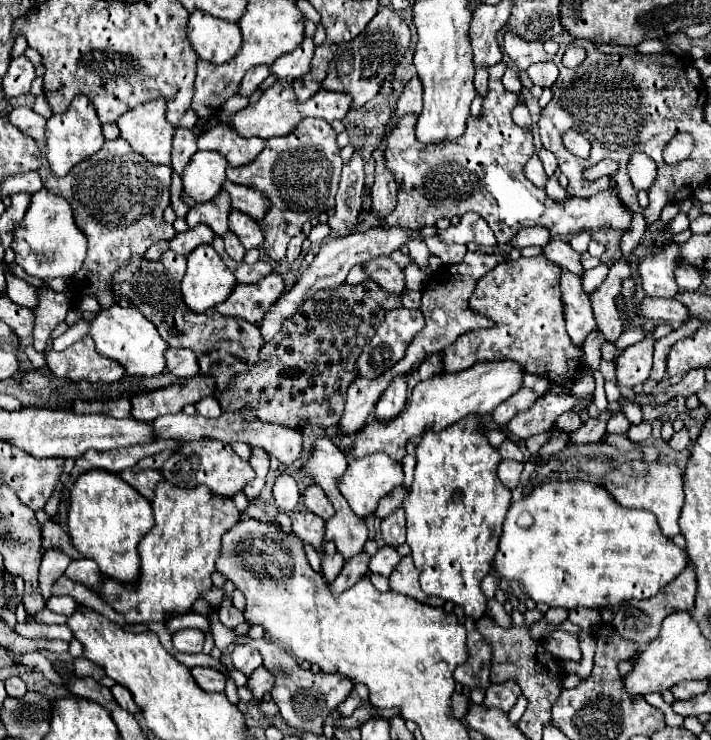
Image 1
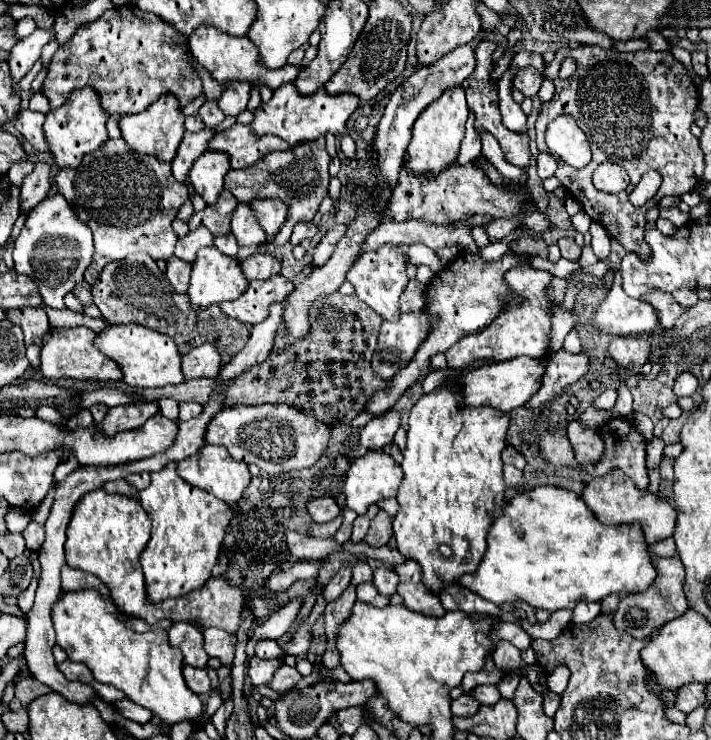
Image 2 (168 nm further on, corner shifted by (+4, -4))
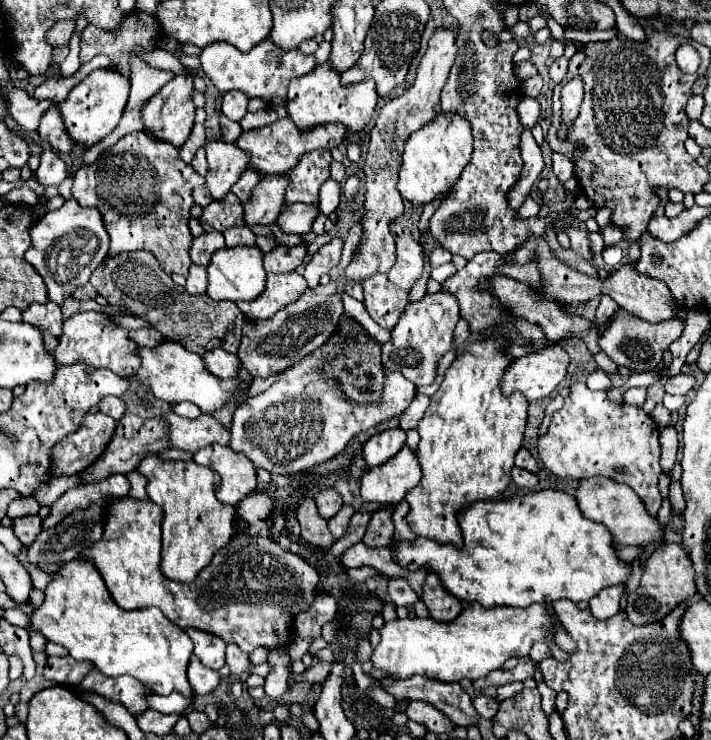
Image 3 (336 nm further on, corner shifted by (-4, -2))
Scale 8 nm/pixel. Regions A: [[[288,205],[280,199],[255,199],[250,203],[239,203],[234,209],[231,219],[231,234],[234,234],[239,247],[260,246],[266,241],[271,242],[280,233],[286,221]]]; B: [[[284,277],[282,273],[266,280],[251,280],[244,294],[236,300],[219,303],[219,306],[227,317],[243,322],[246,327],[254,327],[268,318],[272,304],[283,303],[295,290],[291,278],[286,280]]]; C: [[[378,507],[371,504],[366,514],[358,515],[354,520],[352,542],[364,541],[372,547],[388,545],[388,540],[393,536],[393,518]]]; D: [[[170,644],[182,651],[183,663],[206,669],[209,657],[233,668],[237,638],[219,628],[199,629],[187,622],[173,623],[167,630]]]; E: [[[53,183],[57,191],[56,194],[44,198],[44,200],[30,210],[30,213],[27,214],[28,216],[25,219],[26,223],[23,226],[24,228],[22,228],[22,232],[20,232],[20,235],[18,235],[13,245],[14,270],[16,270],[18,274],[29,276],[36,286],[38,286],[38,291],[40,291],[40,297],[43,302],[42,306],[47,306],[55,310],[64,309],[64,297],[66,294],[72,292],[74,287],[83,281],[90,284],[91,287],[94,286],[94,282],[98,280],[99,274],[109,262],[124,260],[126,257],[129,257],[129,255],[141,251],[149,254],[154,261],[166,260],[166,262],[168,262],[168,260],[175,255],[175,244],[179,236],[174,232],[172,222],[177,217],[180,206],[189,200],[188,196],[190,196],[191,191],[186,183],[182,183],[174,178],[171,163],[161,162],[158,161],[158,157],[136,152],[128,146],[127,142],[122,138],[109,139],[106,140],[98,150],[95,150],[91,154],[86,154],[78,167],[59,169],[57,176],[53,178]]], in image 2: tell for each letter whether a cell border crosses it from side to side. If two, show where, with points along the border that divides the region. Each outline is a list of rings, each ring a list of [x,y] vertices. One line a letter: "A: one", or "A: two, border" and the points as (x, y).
A: two, border (249, 203), (248, 205), (252, 209), (267, 240)
B: one
C: two, border (380, 509), (370, 520), (367, 531), (362, 538), (363, 540)
D: two, border (202, 630), (203, 647), (208, 657)
E: two, border (57, 192), (91, 231), (94, 250), (91, 261), (83, 273), (84, 280)

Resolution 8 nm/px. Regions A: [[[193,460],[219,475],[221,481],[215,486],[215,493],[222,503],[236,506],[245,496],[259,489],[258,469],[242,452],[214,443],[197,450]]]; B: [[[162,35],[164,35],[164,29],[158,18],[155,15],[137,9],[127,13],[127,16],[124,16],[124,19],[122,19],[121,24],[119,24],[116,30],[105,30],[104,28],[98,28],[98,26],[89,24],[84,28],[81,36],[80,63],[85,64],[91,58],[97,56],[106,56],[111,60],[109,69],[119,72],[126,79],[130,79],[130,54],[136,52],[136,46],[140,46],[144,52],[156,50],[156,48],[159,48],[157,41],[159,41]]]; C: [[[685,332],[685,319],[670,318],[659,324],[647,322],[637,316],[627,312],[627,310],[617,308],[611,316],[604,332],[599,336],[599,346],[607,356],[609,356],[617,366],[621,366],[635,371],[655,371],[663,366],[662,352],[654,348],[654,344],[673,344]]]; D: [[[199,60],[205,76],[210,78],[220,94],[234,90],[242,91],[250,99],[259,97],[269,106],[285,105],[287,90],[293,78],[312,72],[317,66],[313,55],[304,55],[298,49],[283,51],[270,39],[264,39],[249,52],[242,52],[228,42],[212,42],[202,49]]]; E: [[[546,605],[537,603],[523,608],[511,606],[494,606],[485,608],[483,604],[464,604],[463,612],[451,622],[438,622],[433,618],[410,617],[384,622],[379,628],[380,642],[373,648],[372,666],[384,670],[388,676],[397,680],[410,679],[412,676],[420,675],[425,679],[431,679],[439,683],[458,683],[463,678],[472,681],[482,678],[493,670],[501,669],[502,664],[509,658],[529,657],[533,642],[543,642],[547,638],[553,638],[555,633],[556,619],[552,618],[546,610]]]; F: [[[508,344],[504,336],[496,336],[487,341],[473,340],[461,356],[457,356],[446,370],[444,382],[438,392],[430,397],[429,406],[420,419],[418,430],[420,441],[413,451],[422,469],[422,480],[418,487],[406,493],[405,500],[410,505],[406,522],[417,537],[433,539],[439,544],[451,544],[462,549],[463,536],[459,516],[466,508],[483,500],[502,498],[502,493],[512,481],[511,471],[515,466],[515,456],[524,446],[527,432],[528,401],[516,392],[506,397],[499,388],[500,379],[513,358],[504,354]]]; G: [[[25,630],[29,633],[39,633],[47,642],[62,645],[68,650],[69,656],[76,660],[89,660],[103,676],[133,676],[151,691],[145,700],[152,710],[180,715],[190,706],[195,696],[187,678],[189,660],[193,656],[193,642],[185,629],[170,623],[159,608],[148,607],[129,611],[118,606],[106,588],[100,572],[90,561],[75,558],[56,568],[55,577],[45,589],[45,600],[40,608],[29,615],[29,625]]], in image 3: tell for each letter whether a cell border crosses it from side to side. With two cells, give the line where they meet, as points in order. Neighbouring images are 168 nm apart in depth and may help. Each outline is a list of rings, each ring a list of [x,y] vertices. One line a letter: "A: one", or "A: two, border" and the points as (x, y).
A: one
B: one
C: one
D: one
E: one
F: one
G: two, border (151, 693), (167, 694), (175, 690), (191, 699)

